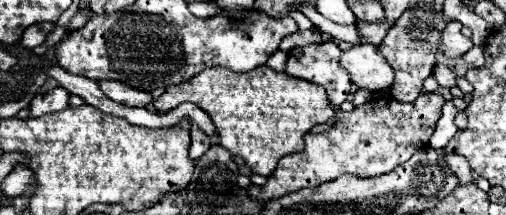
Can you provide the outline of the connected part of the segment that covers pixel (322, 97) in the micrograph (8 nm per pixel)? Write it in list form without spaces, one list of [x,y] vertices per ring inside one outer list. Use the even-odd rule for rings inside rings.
[[[266,64],[244,74],[228,68],[206,68],[192,80],[166,88],[153,104],[156,112],[166,114],[182,102],[192,102],[202,108],[216,126],[218,144],[244,158],[248,168],[260,176],[270,176],[282,156],[300,152],[304,148],[304,134],[316,124],[334,124],[336,112],[324,88],[274,72]]]

